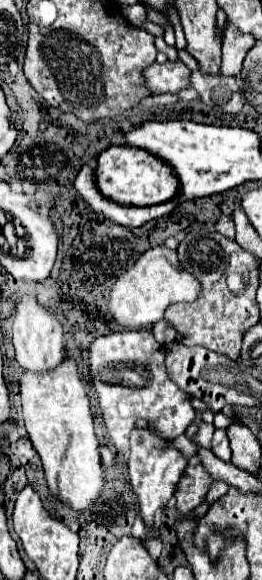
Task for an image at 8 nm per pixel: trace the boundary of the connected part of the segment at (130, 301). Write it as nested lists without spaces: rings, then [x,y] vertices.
[[[159,245],[149,251],[145,251],[133,267],[129,267],[113,285],[111,299],[109,299],[109,311],[117,319],[119,325],[129,329],[139,329],[153,325],[163,319],[163,313],[169,305],[179,301],[195,301],[201,293],[201,283],[183,267],[179,267],[173,249]]]

